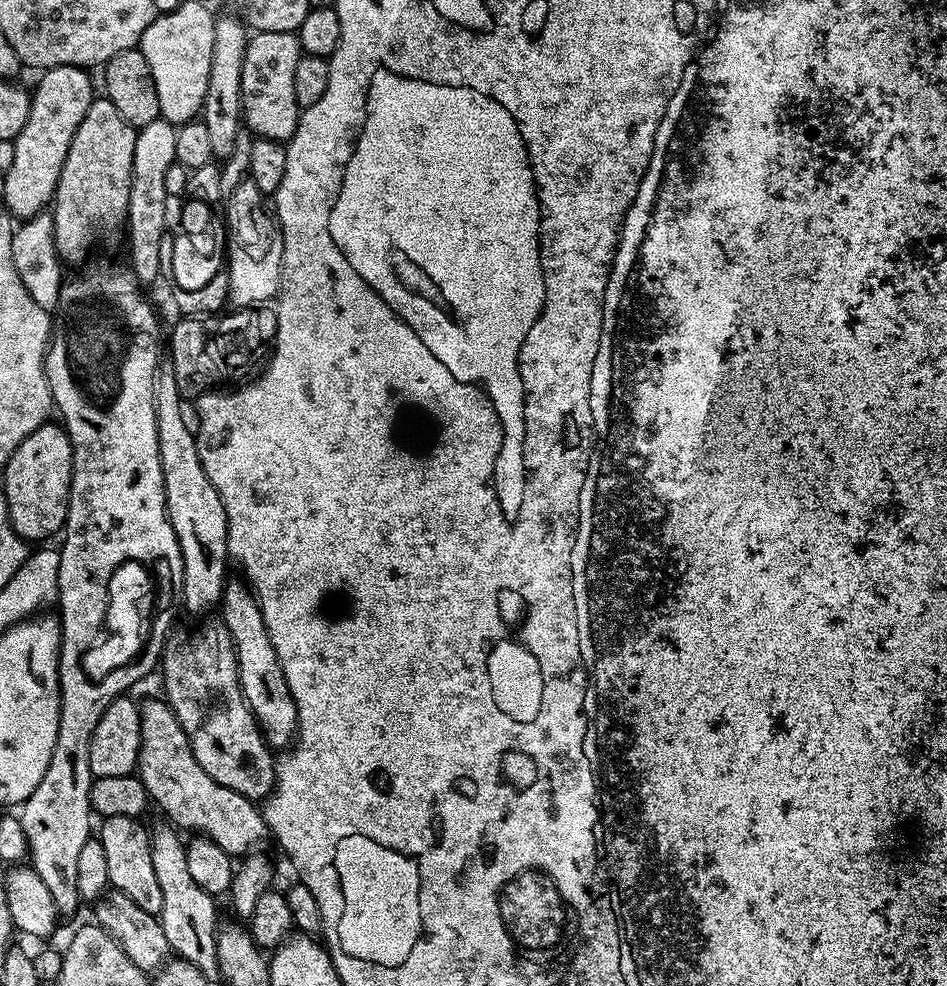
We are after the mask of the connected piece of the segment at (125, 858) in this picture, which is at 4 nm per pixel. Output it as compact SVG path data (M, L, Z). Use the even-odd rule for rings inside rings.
M110 816L98 828L98 839L102 842L102 850L106 850L106 863L110 869L109 885L115 891L126 894L142 910L151 916L159 917L162 910L162 886L158 886L158 878L154 874L152 861L152 842L149 829L140 825L137 818L125 816Z

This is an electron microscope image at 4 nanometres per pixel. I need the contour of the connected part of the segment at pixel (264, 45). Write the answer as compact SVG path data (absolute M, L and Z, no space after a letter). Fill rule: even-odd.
M252 32L248 37L246 58L242 62L242 117L247 131L261 140L279 140L287 142L296 133L302 109L294 98L294 69L298 67L300 37L295 32Z

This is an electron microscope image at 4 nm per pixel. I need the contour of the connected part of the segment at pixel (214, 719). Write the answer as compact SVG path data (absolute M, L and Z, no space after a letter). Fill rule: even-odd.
M223 619L208 620L191 636L173 631L164 642L163 699L174 710L186 738L198 758L198 766L222 786L253 802L263 802L276 787L273 749L260 733L260 723L242 694L236 647Z

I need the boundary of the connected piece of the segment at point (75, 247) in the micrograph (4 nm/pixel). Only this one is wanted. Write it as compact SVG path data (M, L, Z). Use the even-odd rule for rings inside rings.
M107 98L93 99L90 110L86 110L86 118L78 122L50 208L54 242L61 261L76 265L87 261L92 243L103 232L116 232L119 228L121 231L125 227L136 136L137 129L118 114L114 102Z

